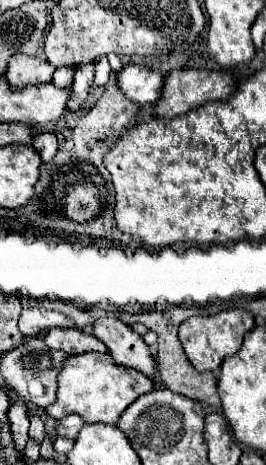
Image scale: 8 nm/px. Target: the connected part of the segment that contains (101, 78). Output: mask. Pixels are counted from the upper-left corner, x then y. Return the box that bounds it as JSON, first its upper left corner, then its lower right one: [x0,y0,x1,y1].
[94,55,111,86]

